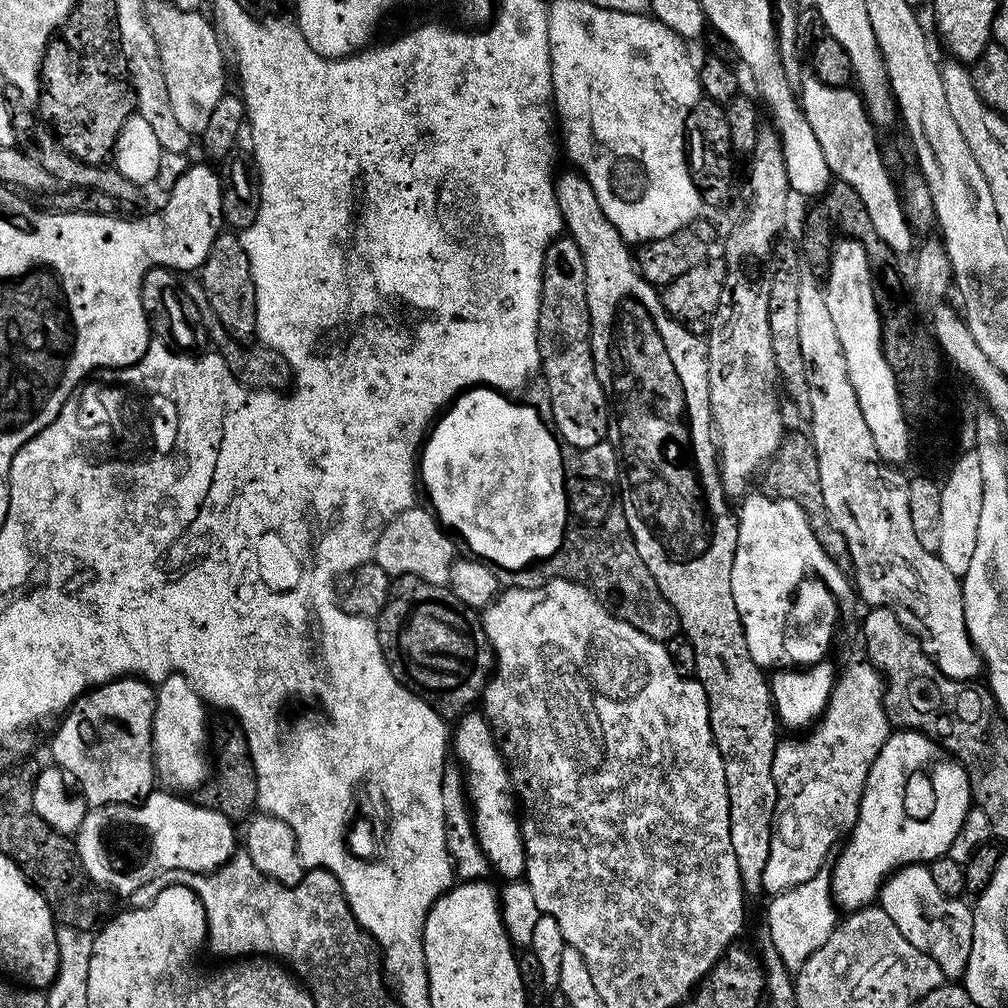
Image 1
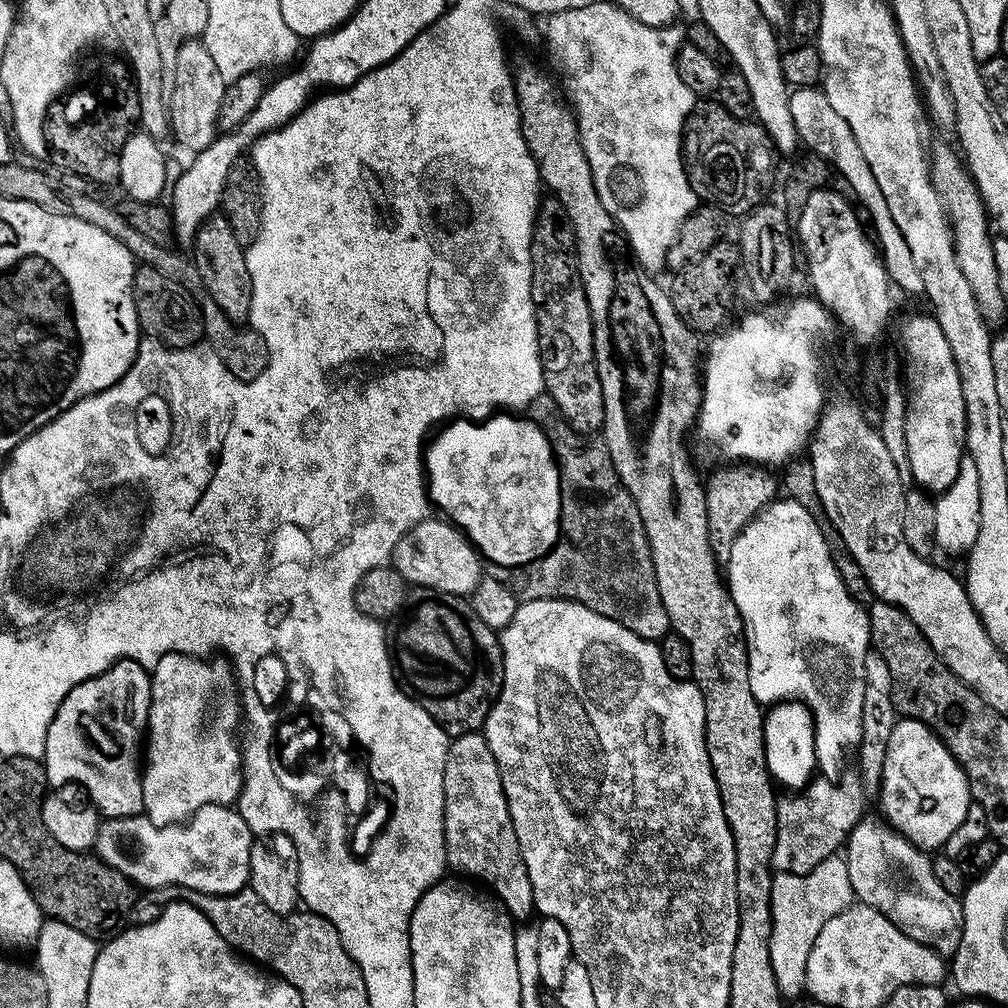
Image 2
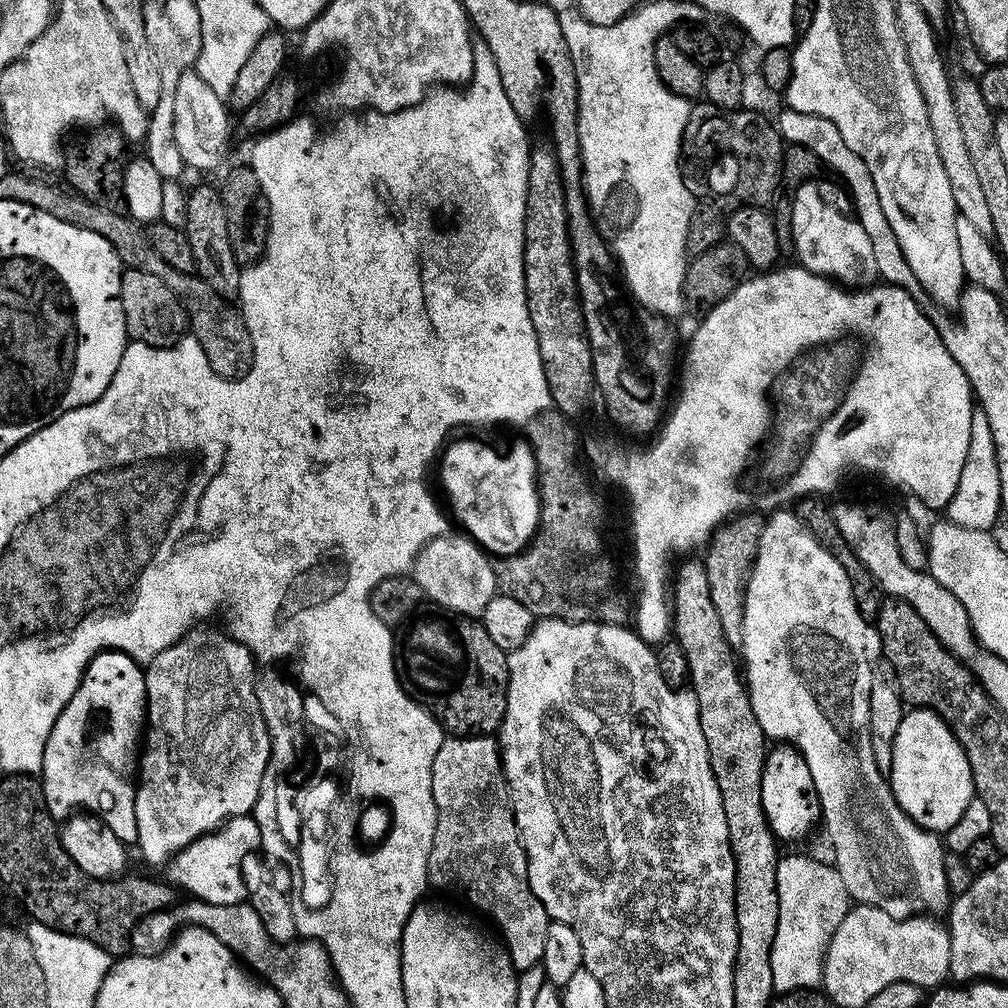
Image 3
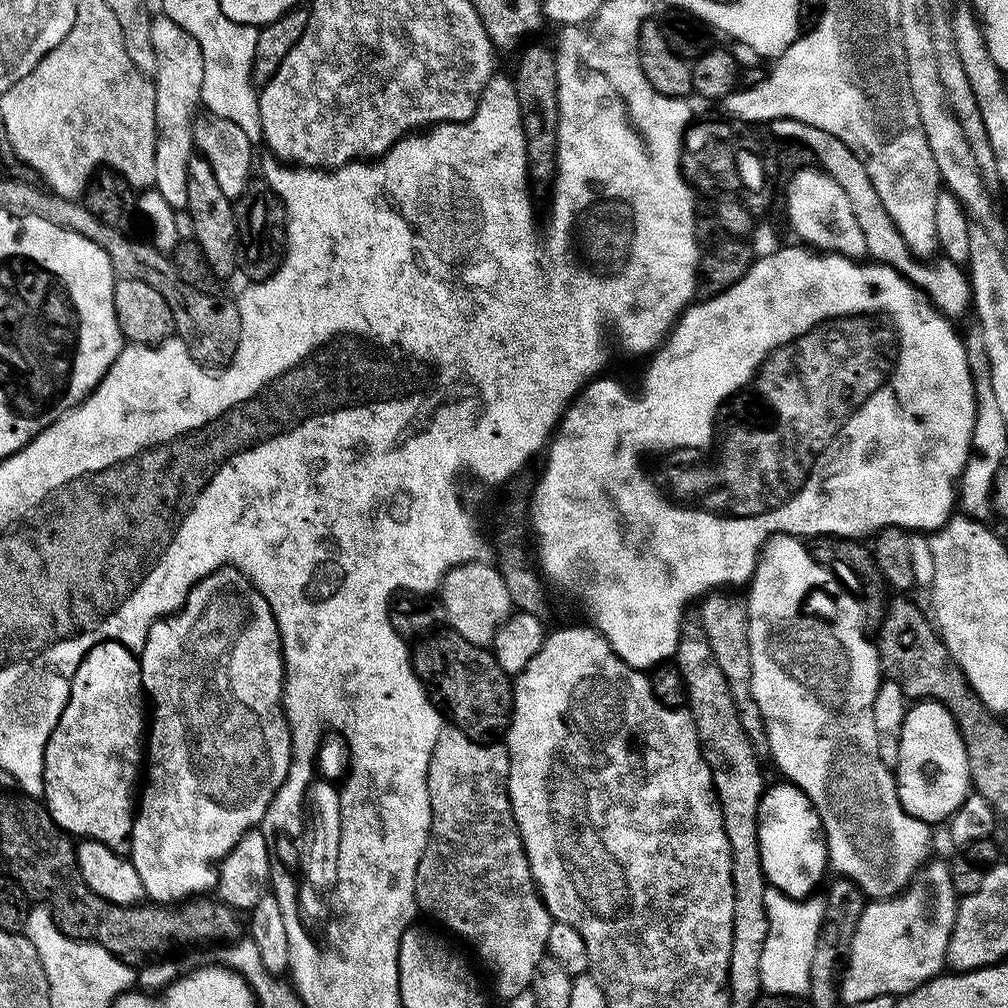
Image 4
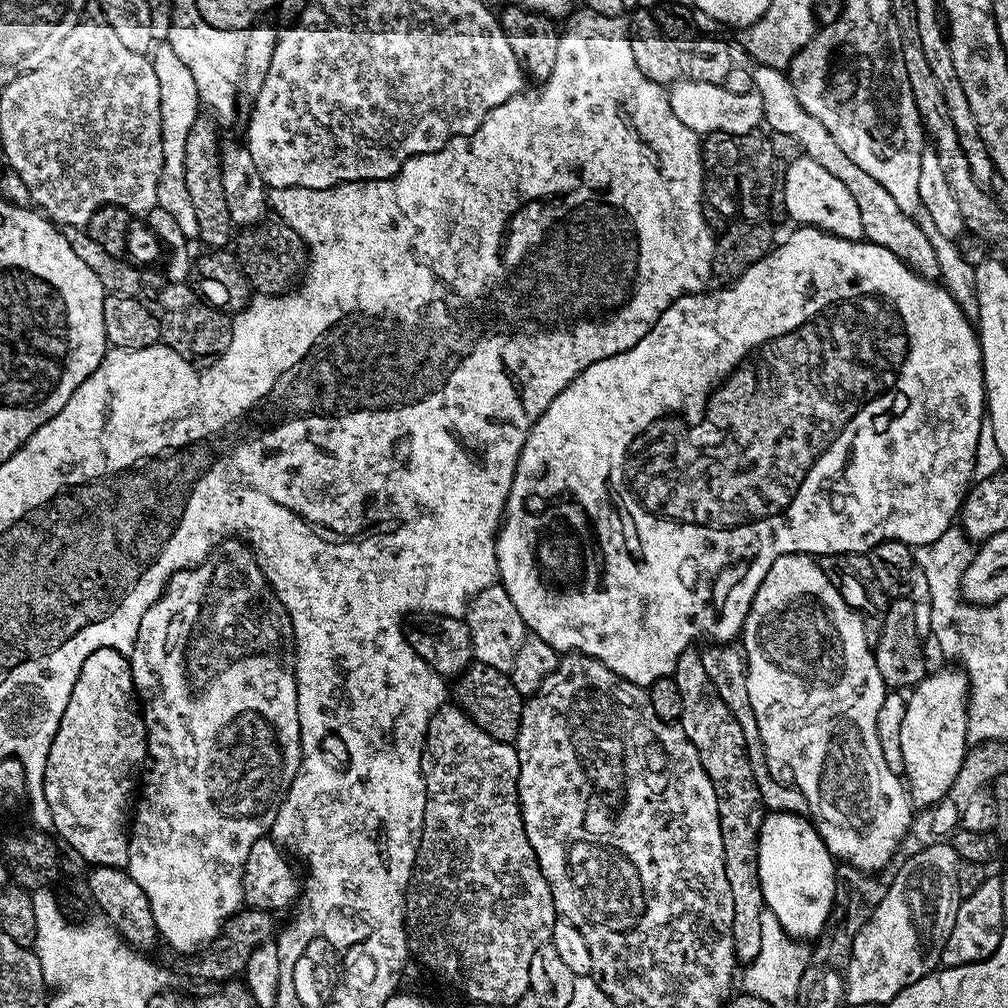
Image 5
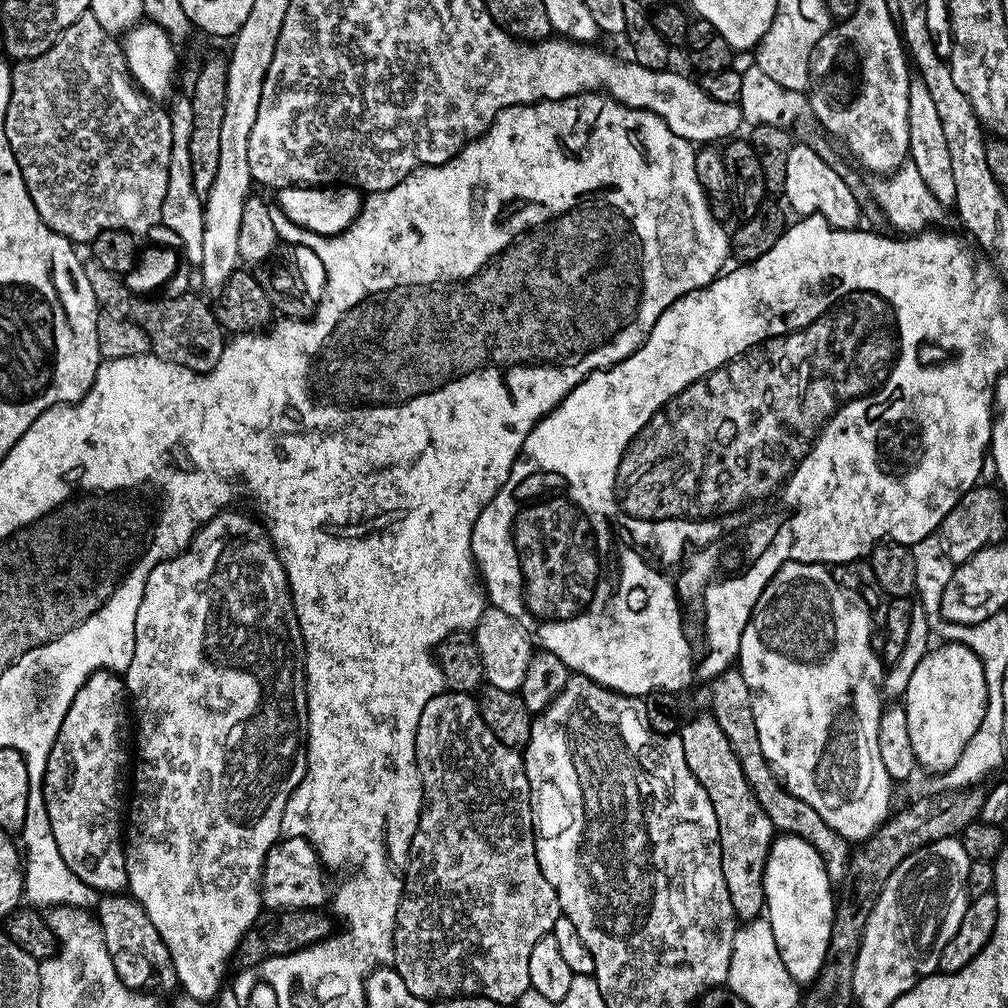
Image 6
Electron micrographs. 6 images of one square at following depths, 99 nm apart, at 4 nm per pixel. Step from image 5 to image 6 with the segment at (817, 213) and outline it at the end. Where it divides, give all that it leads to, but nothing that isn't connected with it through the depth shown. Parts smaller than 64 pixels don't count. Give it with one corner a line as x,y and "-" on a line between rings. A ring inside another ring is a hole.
793,143
786,165
786,180
783,199
788,199
787,207
797,213
797,217
821,216
826,218
834,228
855,229
860,220
860,204
852,193
852,188
836,173
833,165
827,164
816,153
811,143

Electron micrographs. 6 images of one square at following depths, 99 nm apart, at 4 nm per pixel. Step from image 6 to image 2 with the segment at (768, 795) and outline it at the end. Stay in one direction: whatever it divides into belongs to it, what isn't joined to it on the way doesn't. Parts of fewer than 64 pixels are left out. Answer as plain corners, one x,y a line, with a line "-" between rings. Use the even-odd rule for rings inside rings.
728,466
732,468
720,468
712,477
706,480
706,512
708,514
708,533
712,543
712,551
717,557
727,557
730,546
738,538
740,531
761,512
767,504
772,503
778,496
778,480
771,476
771,471
760,466

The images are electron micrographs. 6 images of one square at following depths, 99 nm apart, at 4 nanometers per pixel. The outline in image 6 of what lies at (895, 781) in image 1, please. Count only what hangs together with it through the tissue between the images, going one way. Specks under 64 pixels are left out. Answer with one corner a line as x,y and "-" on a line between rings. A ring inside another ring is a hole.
944,642
941,645
941,648
936,646
929,650
915,667
902,697
916,763
935,774
949,772
954,762
958,762
962,750
966,750
966,742
974,738
974,730
982,723
988,701
986,674
982,674
978,654
961,644

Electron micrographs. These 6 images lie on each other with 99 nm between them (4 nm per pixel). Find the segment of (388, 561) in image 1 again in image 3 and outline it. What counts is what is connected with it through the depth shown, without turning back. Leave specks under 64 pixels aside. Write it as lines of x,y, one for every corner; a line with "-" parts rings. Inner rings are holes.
467,535
435,536
426,547
420,550
412,563
410,575
422,589
425,597
441,609
456,612
460,616
480,618
487,603
498,595
496,575
492,561
484,549

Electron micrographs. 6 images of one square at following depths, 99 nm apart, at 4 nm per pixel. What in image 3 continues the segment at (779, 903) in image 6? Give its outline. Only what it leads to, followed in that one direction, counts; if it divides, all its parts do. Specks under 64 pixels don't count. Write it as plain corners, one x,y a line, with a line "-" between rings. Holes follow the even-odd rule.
776,746
764,758
762,770
762,810
768,819
768,826
777,841
800,840
812,828
812,823
821,819
820,799
814,790
814,778
810,778
810,768
806,766
800,753
791,746

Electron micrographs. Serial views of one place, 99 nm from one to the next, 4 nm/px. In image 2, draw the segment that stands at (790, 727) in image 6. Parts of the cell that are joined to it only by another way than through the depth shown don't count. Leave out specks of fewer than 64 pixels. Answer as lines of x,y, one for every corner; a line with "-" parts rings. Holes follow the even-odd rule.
777,498
767,504
753,520
738,534
738,538
730,546
726,557
726,583
732,596
734,606
738,606
738,614
744,620
744,639
748,641
748,669
750,670
750,690
761,706
771,706
785,701
799,701
812,712
813,730
816,732
816,763
825,777
836,778
844,768
844,755
848,748
855,749
864,737
864,699
866,698
866,654
870,650
870,626
867,611
846,590
842,578
832,560
832,551
822,538
822,530
818,530
815,515
806,510
796,500
-
865,815
857,821
848,835
846,859
852,894
859,903
878,910
910,938
922,942
928,948
933,948
935,952
948,954
955,949
956,943
960,940
960,926
964,923
964,910
957,897
946,894
946,890
938,886
938,878
934,878
932,862
927,851
910,843
903,834
883,819
875,820
874,817

